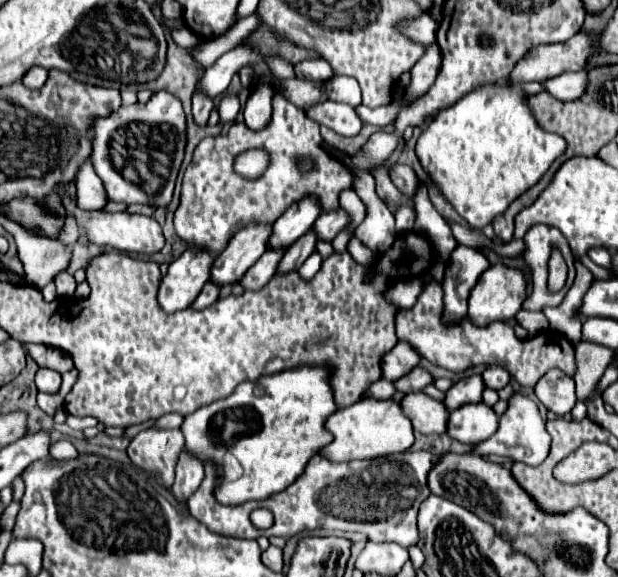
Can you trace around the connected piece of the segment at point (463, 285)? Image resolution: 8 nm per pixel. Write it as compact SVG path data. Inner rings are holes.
M456 245L452 251L444 279L444 325L460 323L468 315L468 297L476 279L490 267L482 251L466 245Z

